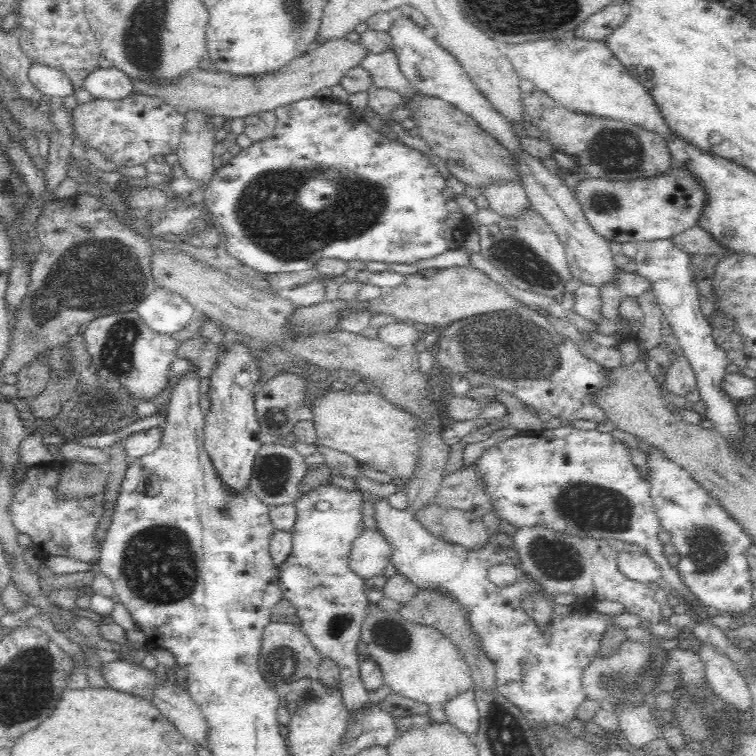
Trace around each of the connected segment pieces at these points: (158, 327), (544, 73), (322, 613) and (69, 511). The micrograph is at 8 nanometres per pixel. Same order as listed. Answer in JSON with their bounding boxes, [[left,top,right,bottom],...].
[[136,287,197,334],[508,36,669,137],[279,483,370,712],[9,462,104,562]]

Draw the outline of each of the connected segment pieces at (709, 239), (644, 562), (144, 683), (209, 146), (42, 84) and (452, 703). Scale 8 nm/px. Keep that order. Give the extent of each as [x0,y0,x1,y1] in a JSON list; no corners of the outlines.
[[672,225,734,256],[617,549,661,585],[98,660,156,699],[176,112,216,187],[27,63,74,97],[438,688,479,736]]

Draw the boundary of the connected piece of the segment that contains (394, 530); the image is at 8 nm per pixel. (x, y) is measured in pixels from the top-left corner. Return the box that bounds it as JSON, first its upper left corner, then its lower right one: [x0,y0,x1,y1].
[372,496,641,726]

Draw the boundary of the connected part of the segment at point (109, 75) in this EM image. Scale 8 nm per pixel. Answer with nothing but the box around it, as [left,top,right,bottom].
[83,67,133,99]

